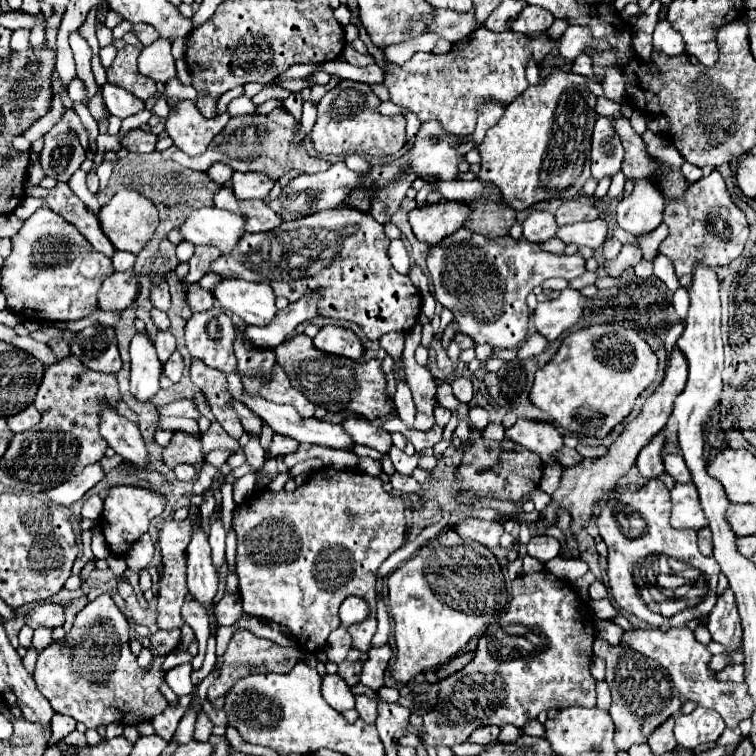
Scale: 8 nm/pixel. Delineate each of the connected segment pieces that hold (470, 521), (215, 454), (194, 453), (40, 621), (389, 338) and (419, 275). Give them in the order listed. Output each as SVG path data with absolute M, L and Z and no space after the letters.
M467 518L467 520L461 520L455 530L461 538L471 538L487 548L495 548L503 534L503 524L487 522L487 520L479 520L479 518Z
M213 450L206 455L206 461L218 469L226 462L227 458L234 452L231 450Z
M181 430L173 432L171 444L163 448L161 462L171 470L177 464L191 464L201 468L205 464L205 454L201 452L201 434L189 434Z
M43 602L43 604L37 604L35 608L31 608L31 612L25 616L25 622L31 628L39 628L39 626L59 628L65 624L65 614L63 614L63 608L59 604Z
M389 332L379 340L381 348L399 364L399 376L405 380L405 370L403 370L403 344L405 344L405 334L401 332Z
M413 264L413 266L409 268L407 276L409 276L411 282L421 290L421 294L427 294L427 292L429 292L429 288L427 288L427 276L423 274L423 270L421 270L417 264Z

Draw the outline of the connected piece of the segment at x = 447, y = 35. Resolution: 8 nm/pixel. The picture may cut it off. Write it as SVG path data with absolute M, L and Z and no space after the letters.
M435 10L433 20L425 26L425 32L435 32L451 44L467 38L475 30L477 30L477 26L475 26L475 18L473 18L473 10L467 14L455 14L449 10Z

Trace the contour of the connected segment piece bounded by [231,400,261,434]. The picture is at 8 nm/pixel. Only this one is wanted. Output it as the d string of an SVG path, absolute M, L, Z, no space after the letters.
M235 400L231 402L231 406L237 410L237 416L239 416L243 428L245 428L247 432L261 434L261 418L259 418L257 414L251 414L251 410L247 410L241 402L235 402Z

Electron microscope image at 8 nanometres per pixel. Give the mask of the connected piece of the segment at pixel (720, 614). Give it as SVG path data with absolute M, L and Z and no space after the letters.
M727 590L711 610L707 624L711 638L723 644L725 654L735 654L741 650L741 622L733 598L735 596L731 594L731 590Z

